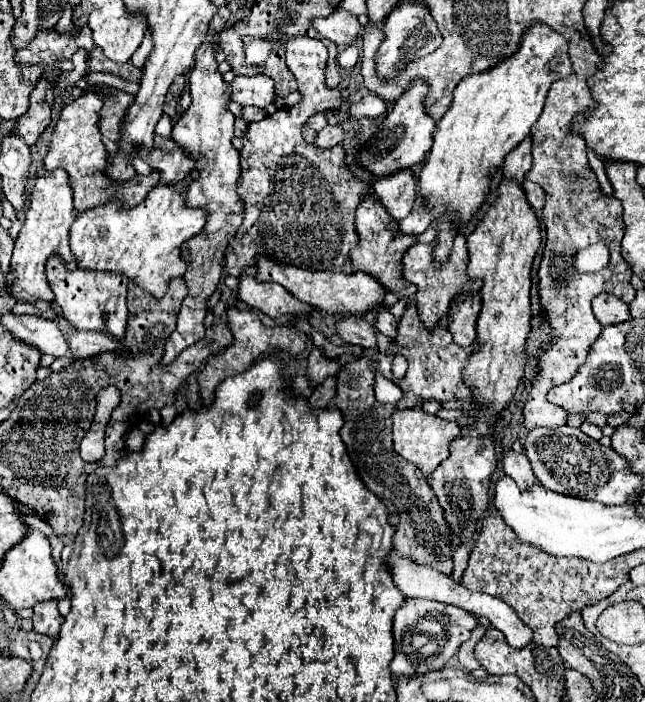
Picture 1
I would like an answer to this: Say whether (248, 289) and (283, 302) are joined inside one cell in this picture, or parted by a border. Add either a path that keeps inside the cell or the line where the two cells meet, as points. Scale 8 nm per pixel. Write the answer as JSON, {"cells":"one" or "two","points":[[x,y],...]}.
{"cells":"one","points":[[265,295]]}

